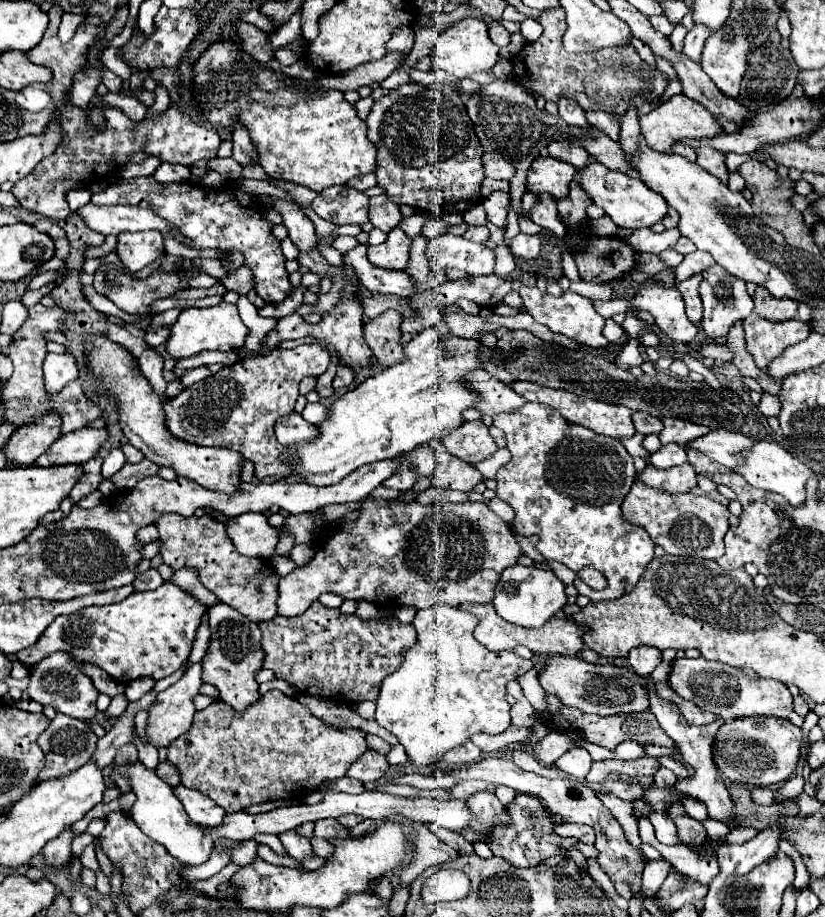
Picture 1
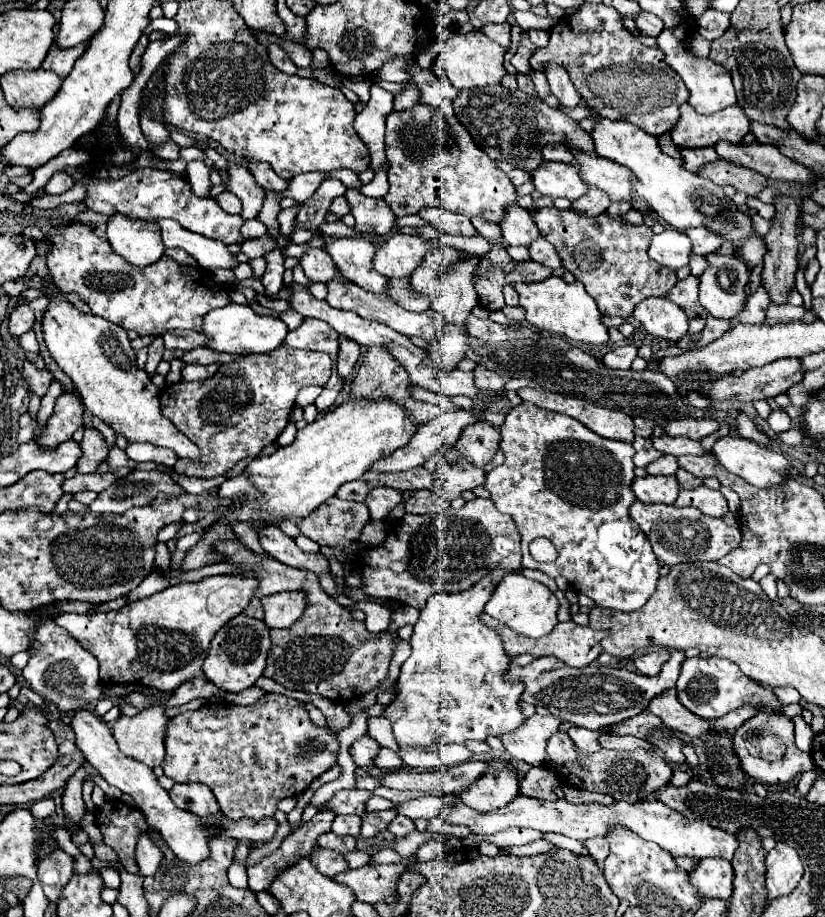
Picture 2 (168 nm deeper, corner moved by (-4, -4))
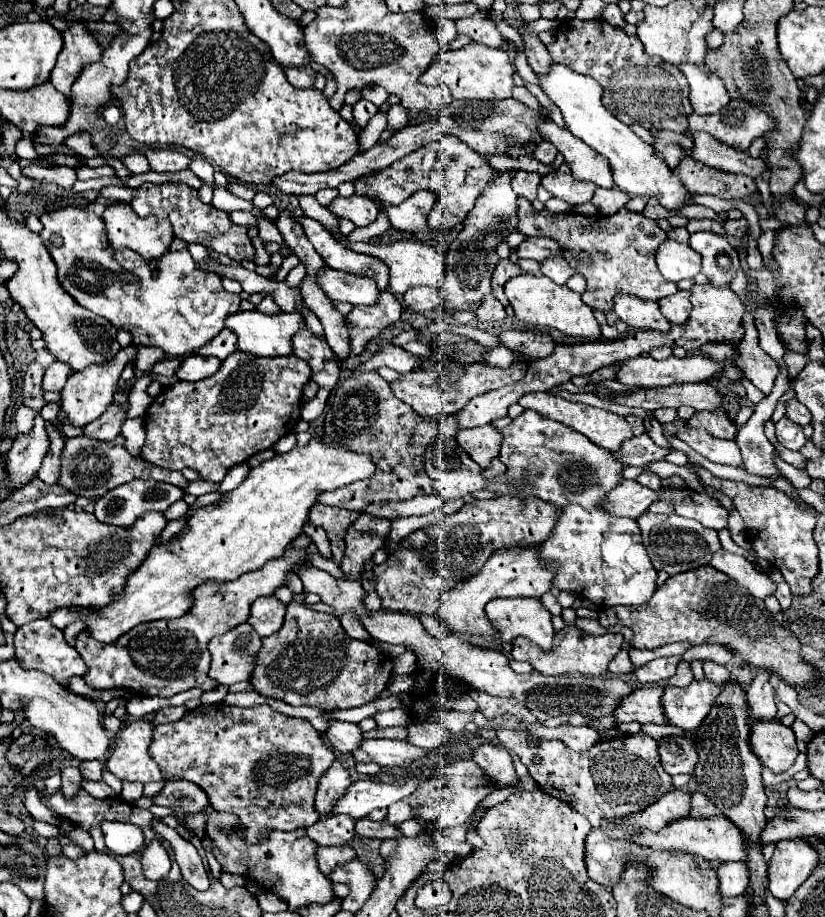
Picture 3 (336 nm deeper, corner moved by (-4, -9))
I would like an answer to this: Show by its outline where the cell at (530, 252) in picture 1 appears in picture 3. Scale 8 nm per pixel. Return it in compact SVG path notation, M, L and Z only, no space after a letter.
M552 256L548 260L540 262L540 272L544 276L548 276L550 280L554 280L556 284L566 284L566 280L574 274L568 266L568 262L562 256Z

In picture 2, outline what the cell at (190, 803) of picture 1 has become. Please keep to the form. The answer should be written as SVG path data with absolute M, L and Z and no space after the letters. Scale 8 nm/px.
M176 783L168 791L168 795L176 807L190 811L190 813L196 813L198 817L206 817L206 815L216 813L220 809L216 805L212 791L200 783Z

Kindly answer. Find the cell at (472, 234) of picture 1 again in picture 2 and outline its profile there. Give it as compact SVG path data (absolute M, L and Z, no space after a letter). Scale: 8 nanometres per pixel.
M422 207L418 215L420 215L428 225L440 229L442 233L462 235L462 237L474 237L474 235L478 235L466 215L458 215L458 213L444 211L444 209L434 209L434 207L432 207L432 209L430 209L430 207Z

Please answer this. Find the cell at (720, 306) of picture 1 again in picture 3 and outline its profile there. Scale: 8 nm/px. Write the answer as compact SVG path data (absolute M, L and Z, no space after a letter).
M696 232L690 236L690 246L702 256L702 274L712 286L724 288L724 284L732 284L740 264L738 252L726 238L712 232Z

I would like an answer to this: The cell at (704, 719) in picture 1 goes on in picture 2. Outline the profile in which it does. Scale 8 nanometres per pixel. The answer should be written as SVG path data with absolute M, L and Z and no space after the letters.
M668 689L662 695L656 695L656 699L652 699L644 711L660 717L660 721L666 727L680 731L680 733L686 733L690 737L700 737L710 727L708 721L696 719L696 715L686 711L686 707L680 707L674 689Z

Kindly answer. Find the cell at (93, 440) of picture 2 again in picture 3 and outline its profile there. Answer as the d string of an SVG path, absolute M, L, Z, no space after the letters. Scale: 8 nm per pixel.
M112 404L112 406L106 408L106 412L100 418L86 424L82 428L82 434L92 436L96 440L112 440L112 438L116 438L120 434L124 414L126 414L126 408L120 408L118 404Z

